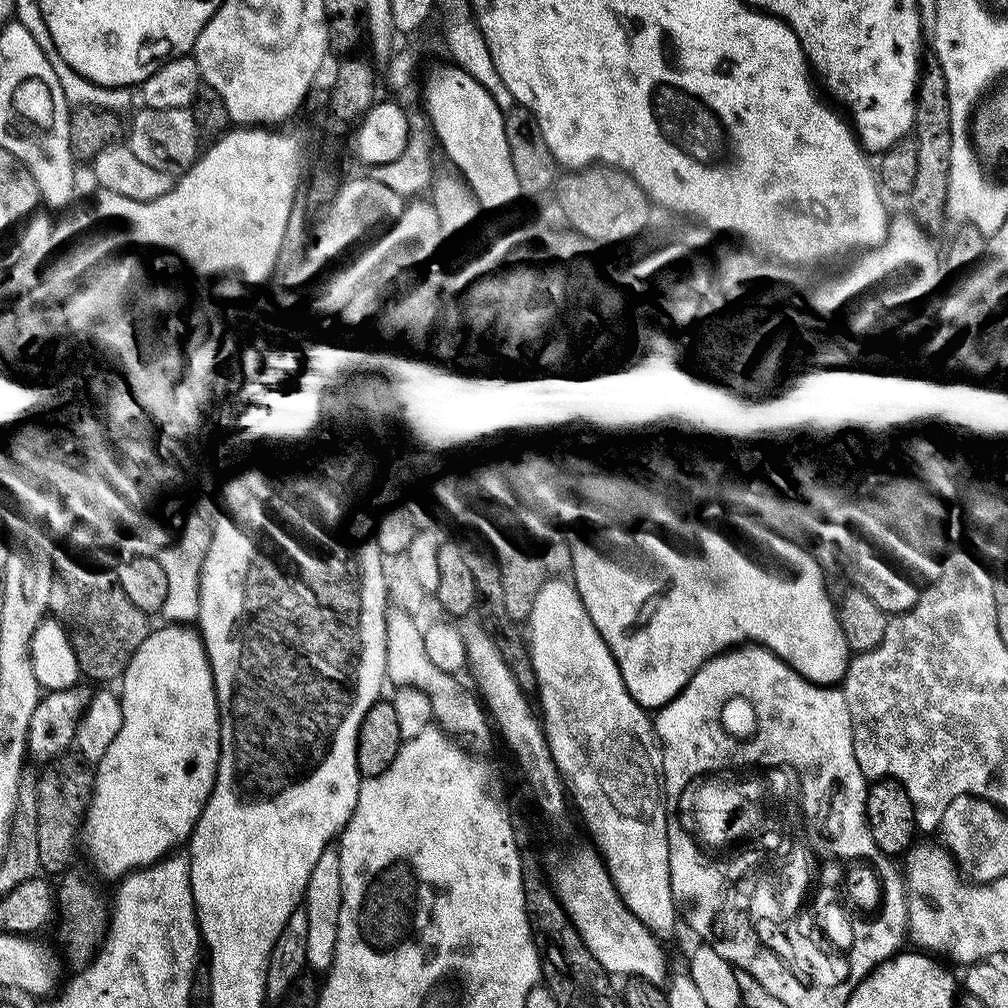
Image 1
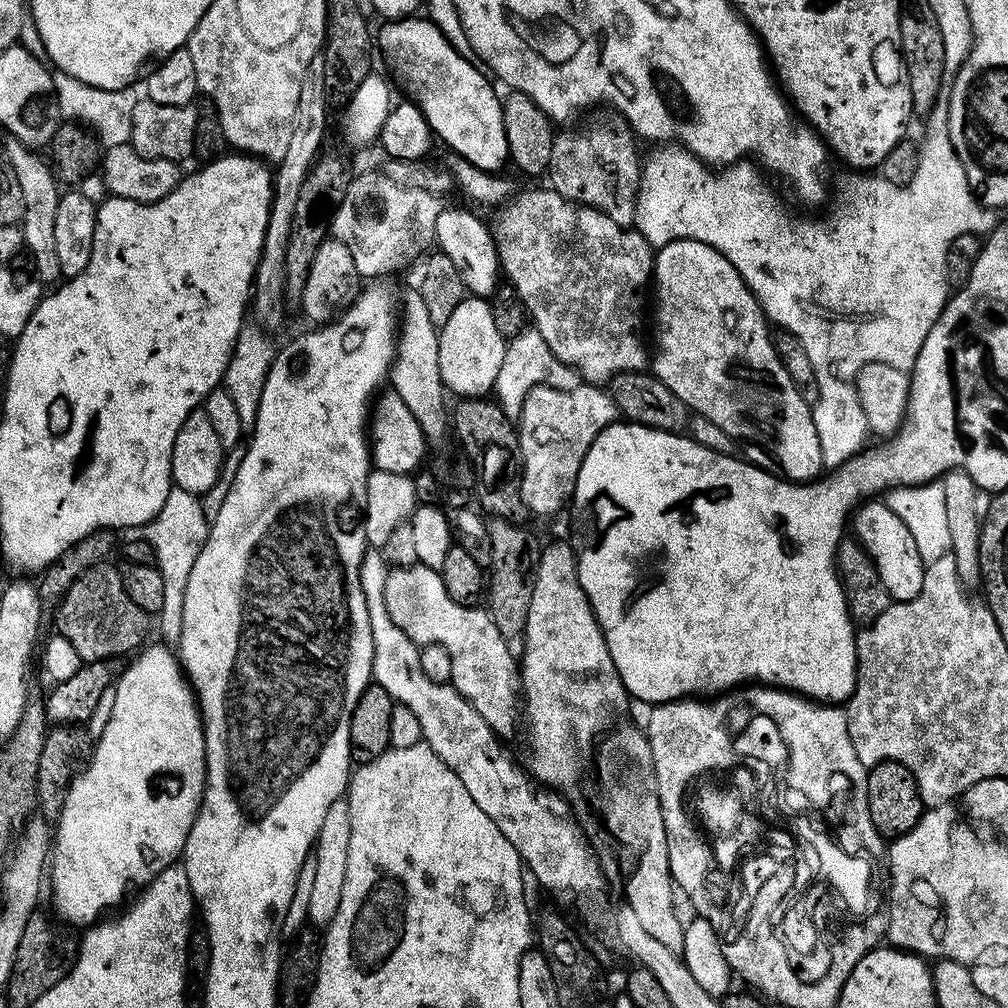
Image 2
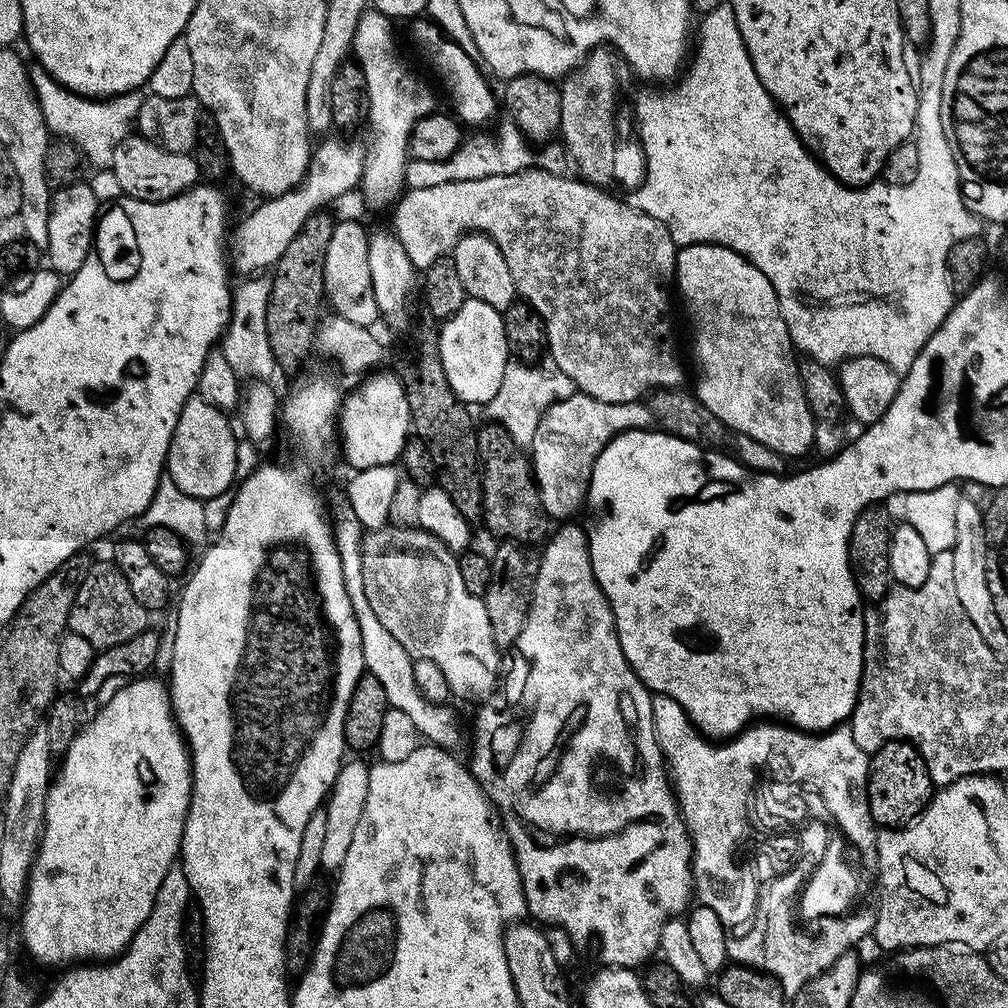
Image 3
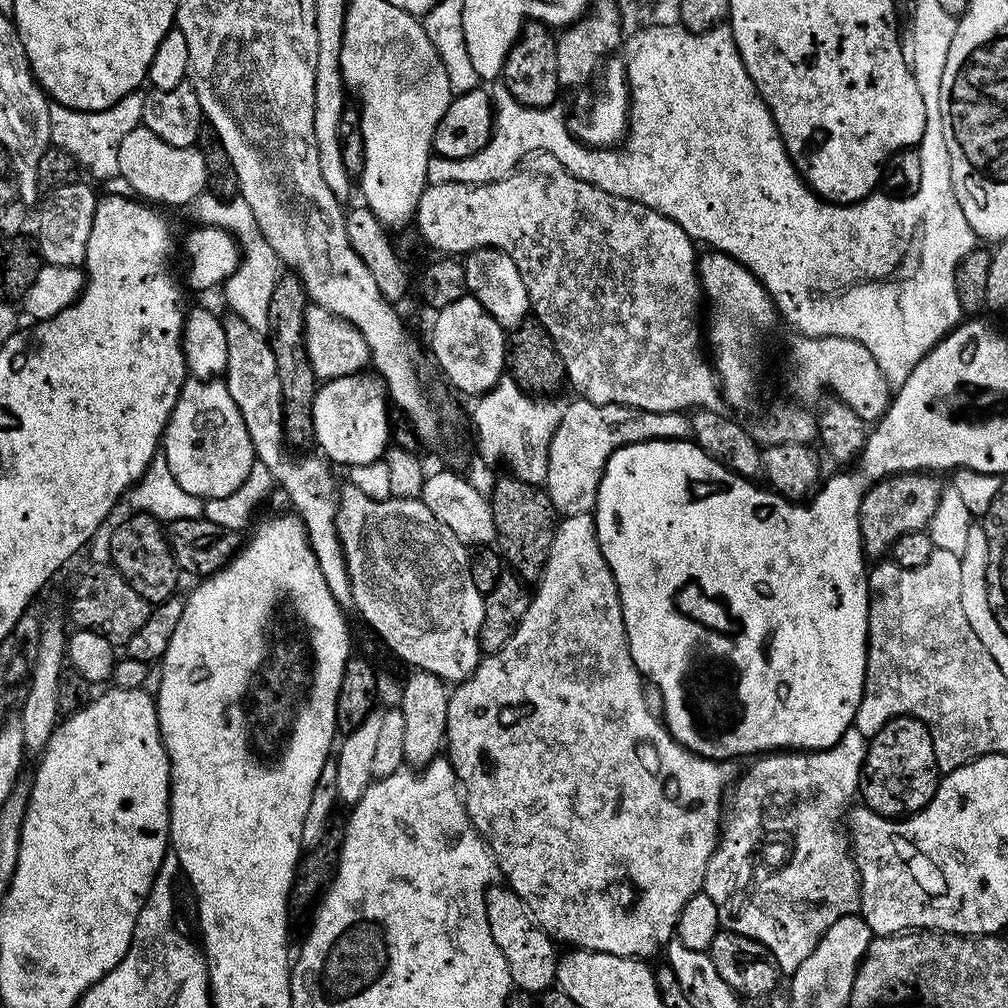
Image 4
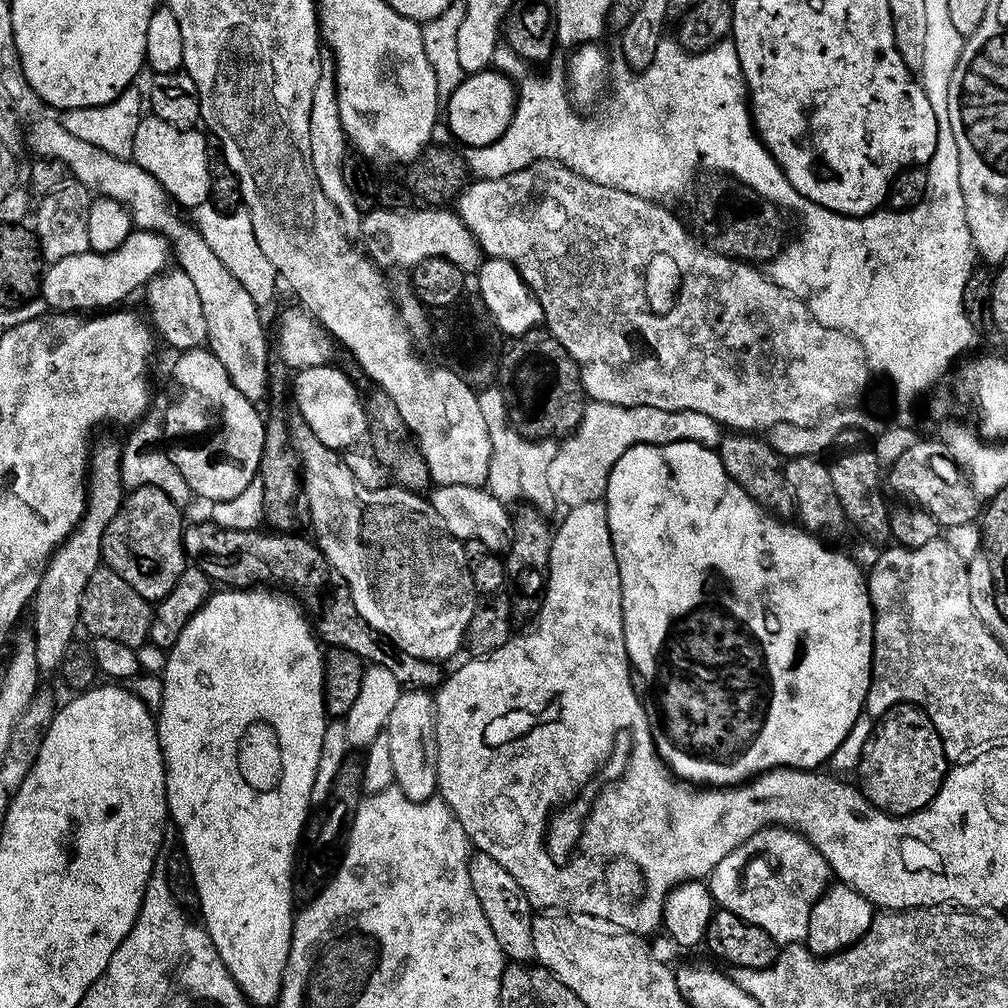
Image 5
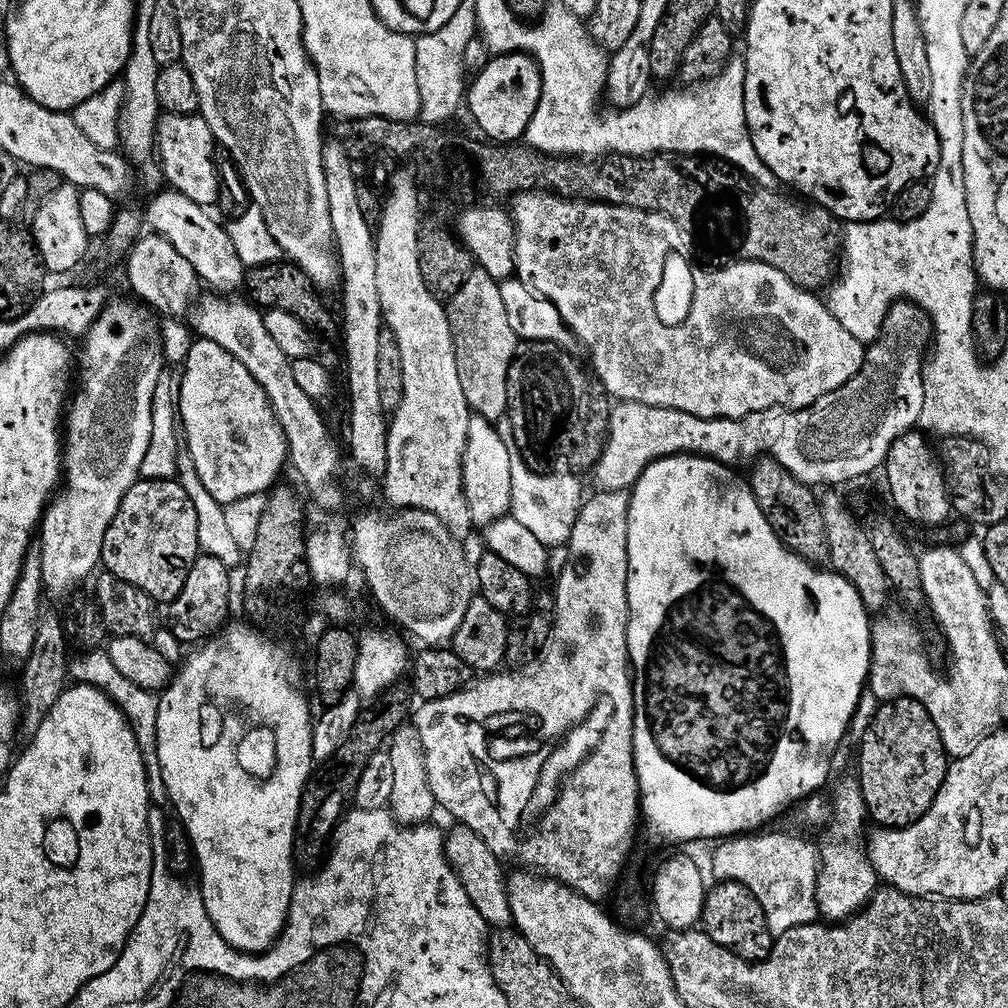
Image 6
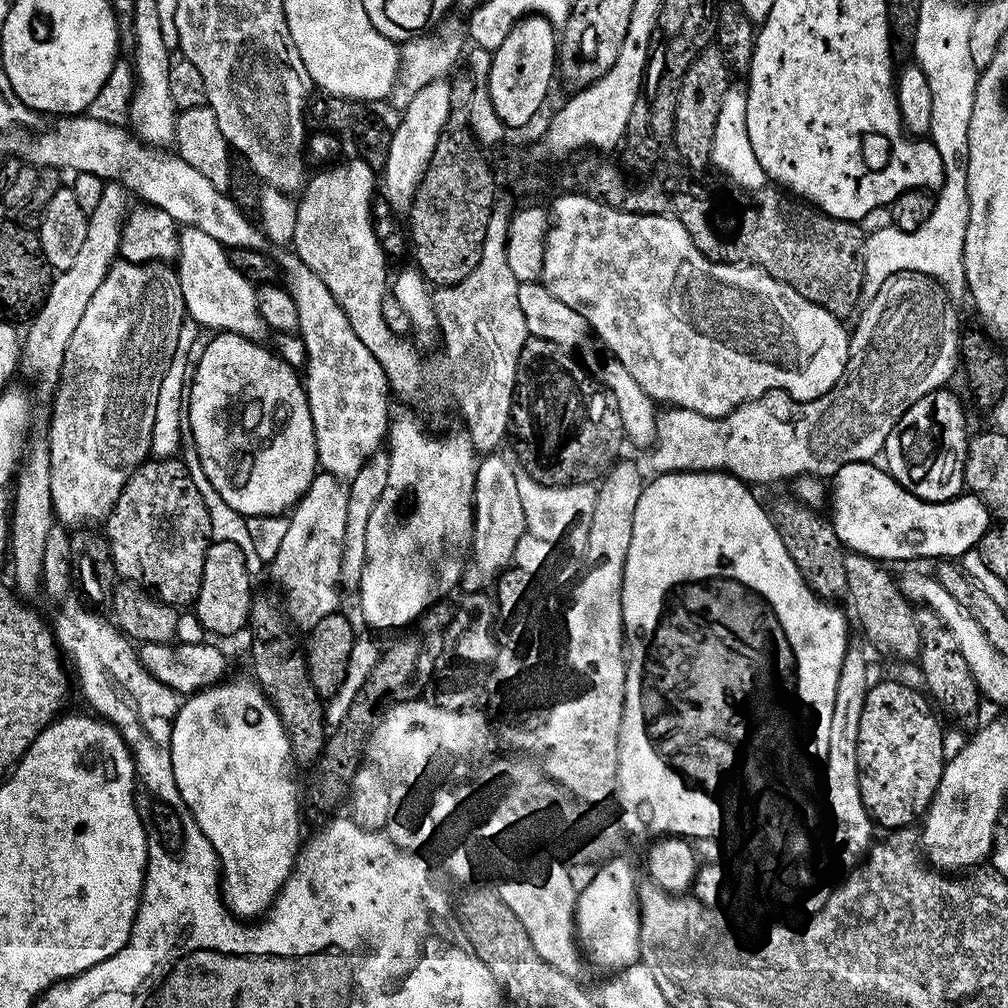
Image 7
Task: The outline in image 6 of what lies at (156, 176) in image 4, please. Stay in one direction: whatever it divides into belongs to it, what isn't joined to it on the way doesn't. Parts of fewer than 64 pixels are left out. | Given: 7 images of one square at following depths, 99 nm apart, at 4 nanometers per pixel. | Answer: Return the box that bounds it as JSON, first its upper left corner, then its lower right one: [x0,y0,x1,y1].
[155,112,220,206]

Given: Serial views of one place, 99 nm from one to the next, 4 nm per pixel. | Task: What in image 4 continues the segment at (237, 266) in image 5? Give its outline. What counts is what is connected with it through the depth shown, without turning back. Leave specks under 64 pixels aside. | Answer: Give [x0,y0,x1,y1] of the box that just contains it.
[184,190,282,333]

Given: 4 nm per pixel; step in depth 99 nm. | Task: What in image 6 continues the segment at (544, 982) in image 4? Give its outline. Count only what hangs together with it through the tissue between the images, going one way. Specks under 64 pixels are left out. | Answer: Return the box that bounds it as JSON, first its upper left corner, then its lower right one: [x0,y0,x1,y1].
[444,823,512,930]

